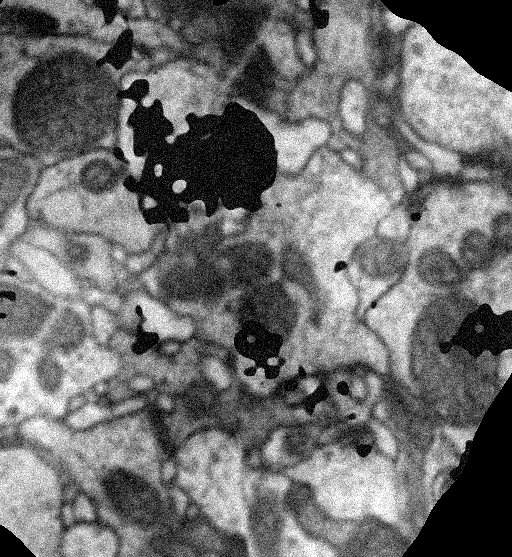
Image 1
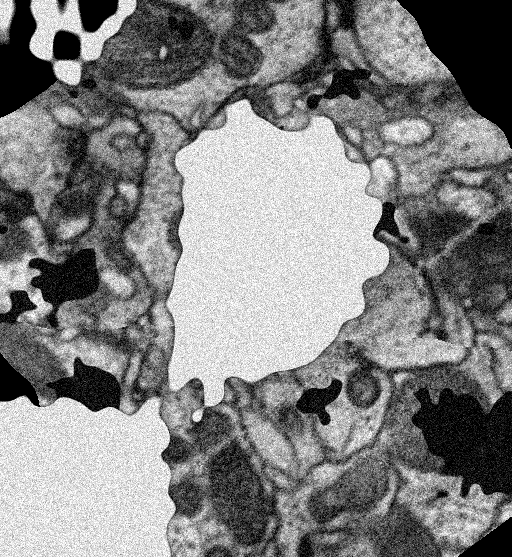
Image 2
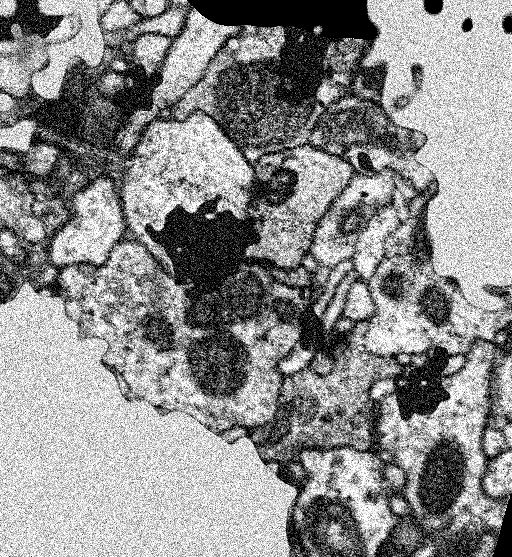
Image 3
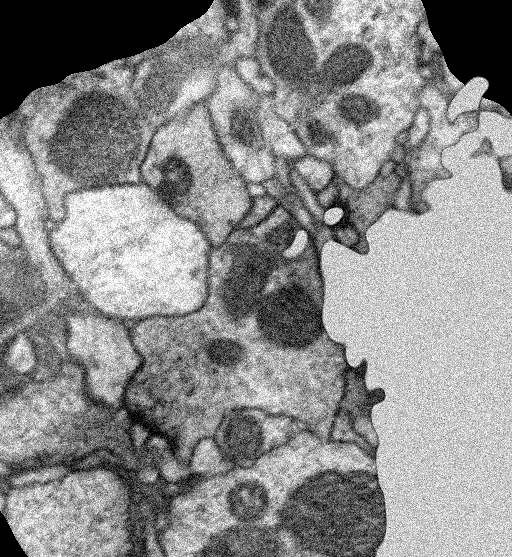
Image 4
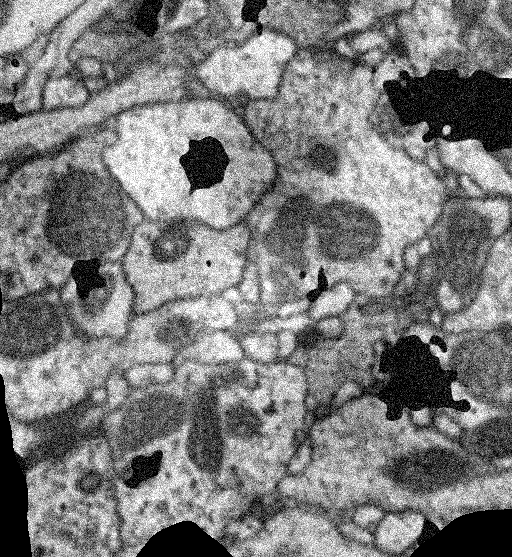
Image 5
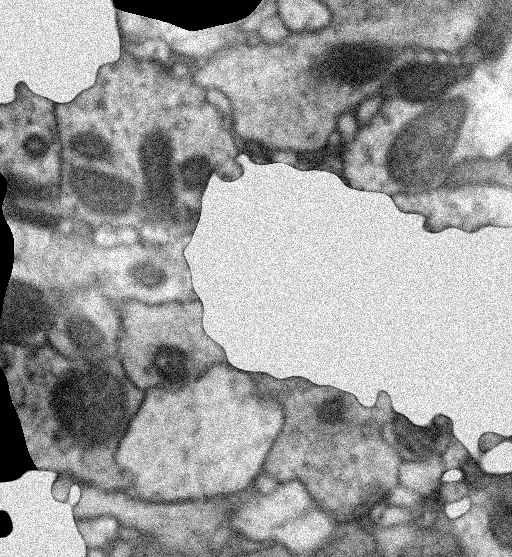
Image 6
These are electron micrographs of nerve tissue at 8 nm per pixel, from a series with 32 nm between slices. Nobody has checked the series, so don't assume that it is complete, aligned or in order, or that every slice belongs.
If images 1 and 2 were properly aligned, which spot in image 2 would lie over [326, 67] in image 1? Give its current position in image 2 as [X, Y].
[446, 158]

